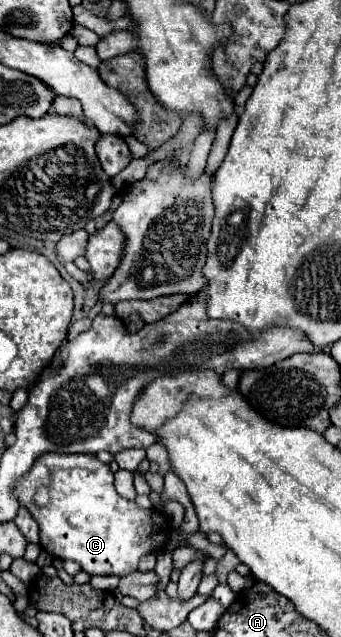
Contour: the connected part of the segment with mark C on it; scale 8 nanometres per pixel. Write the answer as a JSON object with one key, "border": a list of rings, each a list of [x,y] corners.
{"border":[[[44,455],[36,461],[36,467],[20,479],[16,485],[16,497],[20,505],[28,507],[32,517],[40,525],[40,545],[52,557],[72,559],[80,563],[82,571],[90,575],[128,575],[138,571],[138,563],[144,555],[156,553],[166,547],[170,523],[156,509],[142,509],[136,501],[124,499],[116,493],[112,483],[112,471],[96,455]]]}

